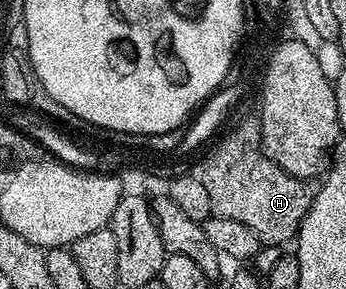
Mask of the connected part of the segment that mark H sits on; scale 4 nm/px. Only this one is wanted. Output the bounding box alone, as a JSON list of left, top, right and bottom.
[201,125,313,247]

